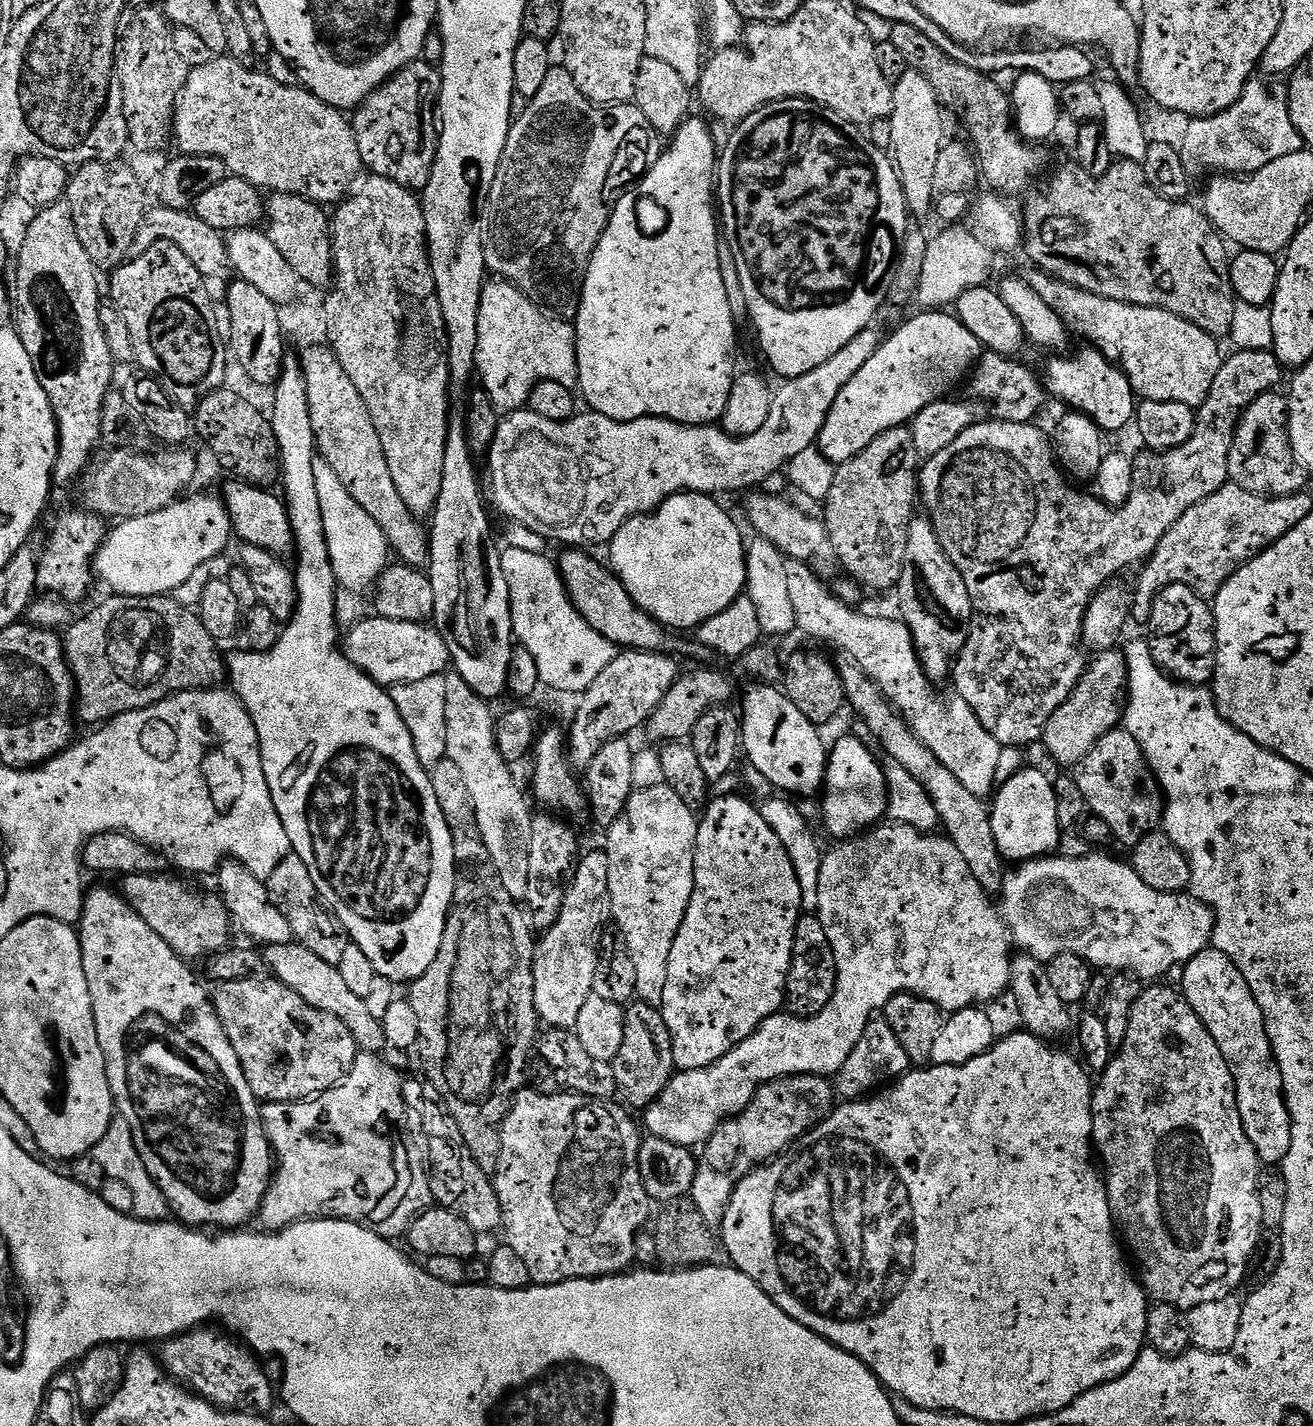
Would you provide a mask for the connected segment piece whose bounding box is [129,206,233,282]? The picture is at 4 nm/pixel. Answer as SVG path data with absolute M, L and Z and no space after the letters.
M163 206L147 209L143 216L142 225L135 234L134 242L131 243L129 257L141 257L142 254L150 250L151 246L157 245L158 242L168 241L172 245L178 246L182 254L190 259L194 268L198 270L205 280L229 281L233 275L232 266L229 262L229 252L225 237L214 231L206 222L202 222L193 213L170 210Z

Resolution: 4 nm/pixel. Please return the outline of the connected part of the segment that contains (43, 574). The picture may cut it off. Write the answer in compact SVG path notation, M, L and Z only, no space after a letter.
M91 511L85 512L64 512L56 520L56 525L52 528L52 533L48 536L48 541L44 544L44 552L39 553L36 562L36 586L41 593L55 596L69 602L80 600L92 588L94 584L94 561L96 551L104 544L106 535L105 521Z

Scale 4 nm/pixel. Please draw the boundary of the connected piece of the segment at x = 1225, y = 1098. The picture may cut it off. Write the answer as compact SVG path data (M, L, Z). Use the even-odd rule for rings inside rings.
M1148 986L1141 991L1138 1002L1134 1002L1134 1010L1130 1014L1130 1030L1126 1030L1122 1046L1113 1055L1105 1072L1099 1073L1095 1081L1092 1093L1092 1142L1095 1155L1104 1159L1102 1175L1104 1185L1108 1188L1112 1223L1116 1225L1127 1251L1131 1255L1133 1252L1137 1262L1141 1264L1138 1276L1144 1285L1144 1291L1157 1304L1169 1304L1187 1310L1202 1306L1202 1302L1218 1302L1218 1298L1233 1295L1237 1291L1236 1287L1243 1282L1244 1275L1248 1272L1248 1263L1252 1260L1252 1251L1255 1250L1264 1228L1262 1202L1258 1202L1262 1165L1254 1146L1250 1146L1250 1138L1246 1138L1246 1130L1238 1114L1234 1078L1230 1074L1226 1058L1222 1058L1222 1050L1218 1050L1218 1042L1210 1038L1210 1030L1206 1030L1198 1014L1194 1014L1194 1010L1177 989L1175 992L1172 988L1156 987L1160 986Z

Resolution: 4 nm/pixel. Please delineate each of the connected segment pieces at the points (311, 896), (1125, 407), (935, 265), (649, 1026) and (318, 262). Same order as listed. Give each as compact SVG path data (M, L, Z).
M294 854L282 858L282 862L278 862L274 874L270 874L266 883L270 902L276 907L278 914L282 914L286 922L290 922L295 943L306 946L306 950L318 954L322 962L339 966L342 962L342 953L346 951L346 946L350 942L348 933L316 895L316 887L310 878L310 870L306 870L306 862L302 862L302 858Z
M1084 346L1073 360L1052 358L1048 364L1046 388L1069 409L1090 417L1105 433L1120 432L1133 423L1138 407L1138 397L1133 392L1126 374L1096 348Z
M948 226L928 241L926 262L922 266L922 282L916 291L915 303L924 310L944 310L956 299L975 288L985 287L992 276L994 252L975 231L963 232L960 226Z
M633 1002L627 1005L624 1013L624 1033L622 1034L622 1047L618 1049L618 1054L611 1061L614 1070L614 1086L616 1087L615 1099L623 1107L629 1110L646 1110L666 1090L666 1086L672 1081L674 1073L677 1071L674 1062L674 1050L672 1049L672 1036L668 1032L668 1027L664 1021L664 1016L659 1008L651 1008L649 1004Z
M273 192L266 200L267 224L266 235L270 242L278 246L278 254L290 262L290 268L305 285L327 289L333 283L332 225L329 213L321 205L301 196Z

